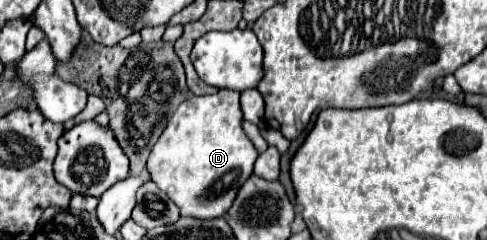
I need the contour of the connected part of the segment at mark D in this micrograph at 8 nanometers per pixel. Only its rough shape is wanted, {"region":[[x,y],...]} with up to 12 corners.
{"region":[[239,93],[177,107],[147,169],[181,215],[213,219],[257,155]]}

